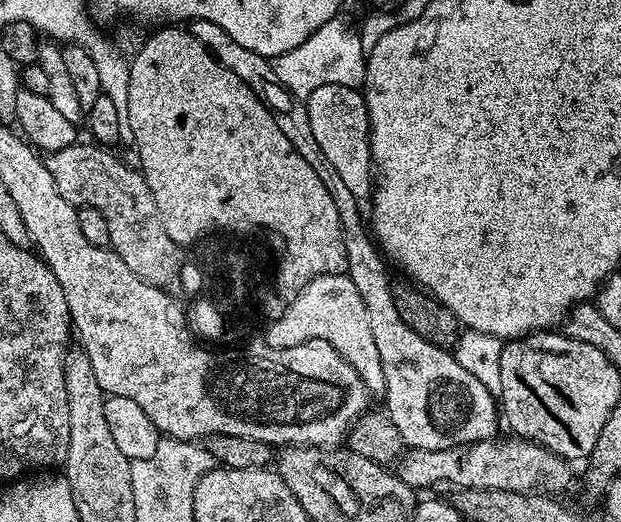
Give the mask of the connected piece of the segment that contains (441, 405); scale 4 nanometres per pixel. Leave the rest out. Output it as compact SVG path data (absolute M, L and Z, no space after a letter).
M193 20L188 29L192 36L196 36L196 40L200 40L200 44L209 48L220 64L236 72L236 76L240 76L240 80L244 80L244 84L256 92L258 99L272 112L280 132L292 140L292 148L296 148L300 156L312 164L312 172L324 180L324 188L328 188L336 204L336 212L340 212L346 249L345 273L349 274L352 284L356 284L356 292L360 292L364 308L368 308L372 337L376 339L376 349L380 351L380 364L384 364L384 410L390 415L392 424L396 424L403 443L420 450L448 450L455 444L469 444L495 437L499 433L500 406L488 388L476 376L466 372L449 349L426 342L424 336L416 336L416 332L404 324L396 308L390 274L386 271L387 259L376 245L367 223L366 226L362 223L362 210L358 207L361 206L360 199L352 196L352 191L336 173L332 160L328 160L328 156L324 156L324 151L320 149L316 135L312 133L312 124L308 121L305 101L295 98L288 87L280 84L280 76L276 76L271 59L232 40L232 36L224 32L220 24L212 24L212 20Z

